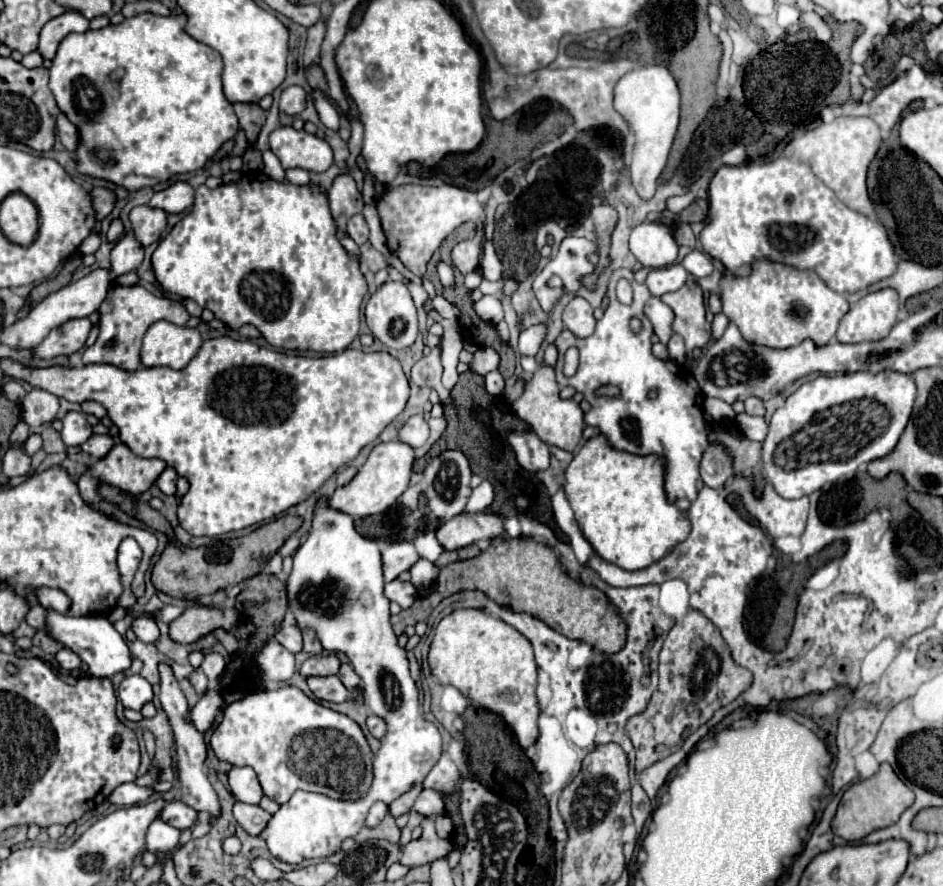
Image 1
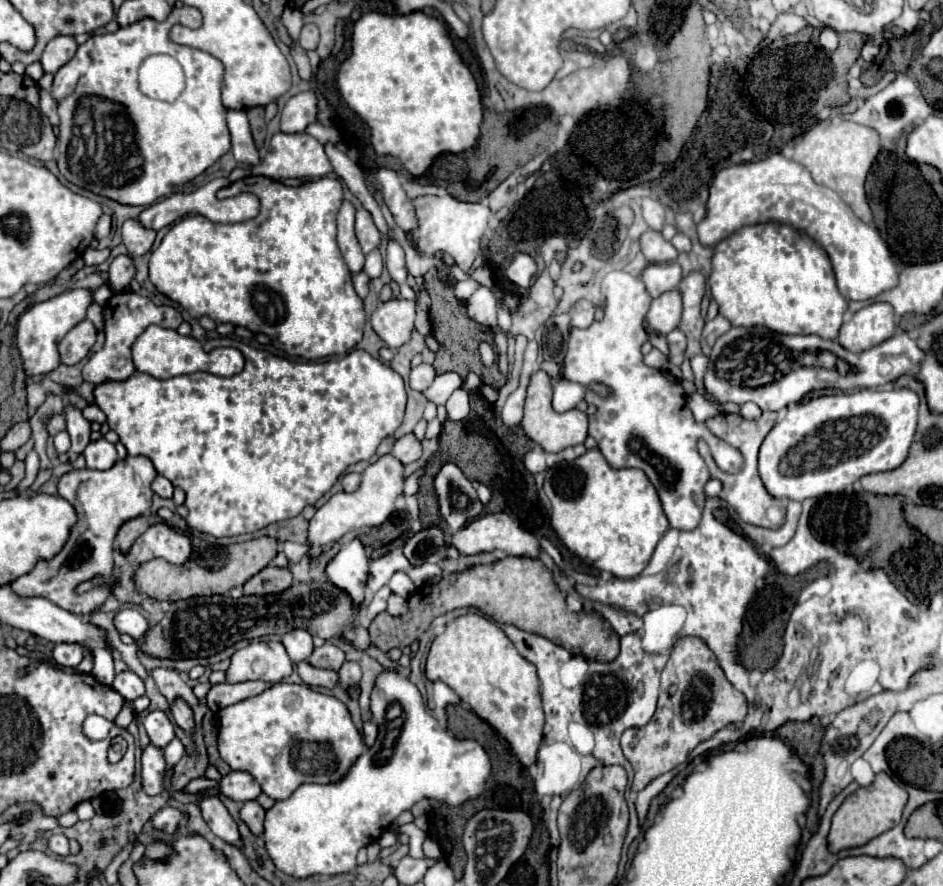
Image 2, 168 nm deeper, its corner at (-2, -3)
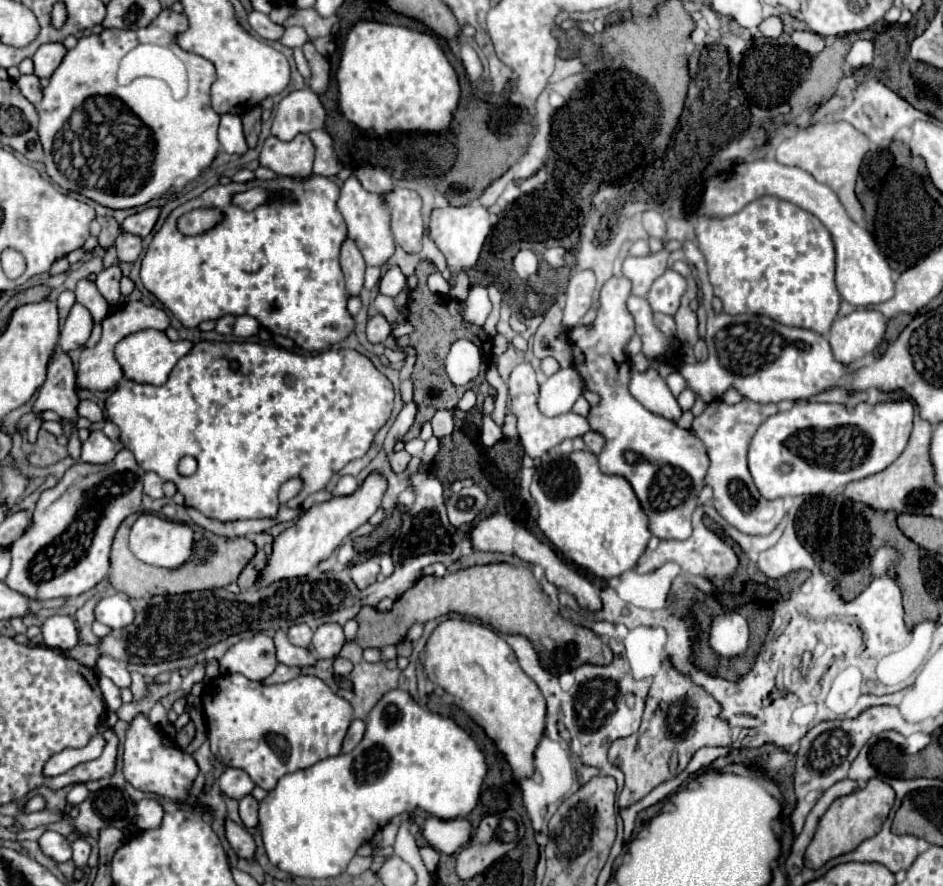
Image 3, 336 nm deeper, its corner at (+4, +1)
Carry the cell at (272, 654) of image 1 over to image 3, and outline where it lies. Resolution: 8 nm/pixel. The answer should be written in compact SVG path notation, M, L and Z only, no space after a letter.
M266 634L240 640L220 658L220 674L244 674L250 680L264 680L278 666L274 642Z

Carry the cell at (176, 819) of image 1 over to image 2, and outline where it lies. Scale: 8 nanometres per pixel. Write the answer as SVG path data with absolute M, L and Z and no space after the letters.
M168 806L168 808L158 810L158 812L152 816L150 822L152 822L152 826L154 826L156 830L162 830L162 832L166 832L166 834L172 834L172 832L178 830L180 820L182 820L182 812Z

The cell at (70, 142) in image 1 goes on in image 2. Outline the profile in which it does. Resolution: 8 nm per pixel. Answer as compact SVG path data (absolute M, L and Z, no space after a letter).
M40 90L40 112L50 120L52 126L58 126L58 112L56 112L56 104L50 96L48 90Z

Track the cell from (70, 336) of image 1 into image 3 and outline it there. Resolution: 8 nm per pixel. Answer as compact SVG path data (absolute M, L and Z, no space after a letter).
M74 304L60 334L60 348L64 352L82 348L92 332L92 316L82 304Z

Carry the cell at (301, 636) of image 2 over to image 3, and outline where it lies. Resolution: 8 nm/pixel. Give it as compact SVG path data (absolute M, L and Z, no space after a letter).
M296 624L292 626L288 632L286 632L288 640L296 646L302 646L302 648L308 648L310 642L312 642L312 630L308 628L308 624Z

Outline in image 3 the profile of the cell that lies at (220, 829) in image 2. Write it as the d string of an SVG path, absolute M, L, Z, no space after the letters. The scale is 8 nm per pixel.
M226 822L226 840L230 842L230 846L234 848L234 852L246 860L254 858L254 840L252 836L238 826L236 822Z

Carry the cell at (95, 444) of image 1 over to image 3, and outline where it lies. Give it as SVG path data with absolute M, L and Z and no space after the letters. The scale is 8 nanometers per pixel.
M96 430L96 432L90 432L90 438L82 444L80 460L90 464L108 464L114 460L114 456L116 456L116 450L110 438L106 438L104 432Z

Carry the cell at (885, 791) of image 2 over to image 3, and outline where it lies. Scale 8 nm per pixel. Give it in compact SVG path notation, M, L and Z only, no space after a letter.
M870 778L866 788L856 790L856 792L852 792L848 796L842 796L842 798L834 800L832 806L826 810L826 814L822 816L820 824L818 824L814 840L806 850L804 864L808 868L820 868L830 858L846 854L846 852L854 850L860 842L872 838L876 832L880 832L884 820L888 818L888 814L890 814L890 810L894 806L894 798L896 798L896 794L894 794L890 784L886 784L880 778Z

